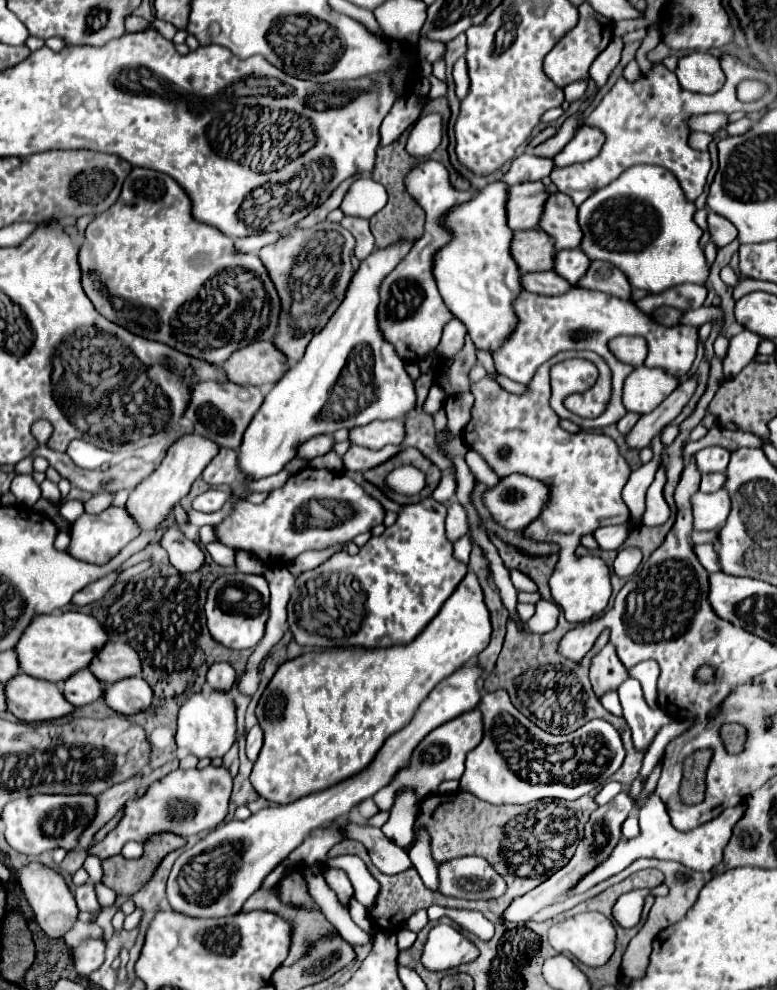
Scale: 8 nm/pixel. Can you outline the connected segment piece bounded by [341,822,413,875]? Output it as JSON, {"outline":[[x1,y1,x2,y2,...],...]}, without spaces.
{"outline":[[347,822,341,826,347,838,361,840,369,850,371,862,384,874,395,875,413,866,405,850,393,844,379,828,369,824,353,824]]}

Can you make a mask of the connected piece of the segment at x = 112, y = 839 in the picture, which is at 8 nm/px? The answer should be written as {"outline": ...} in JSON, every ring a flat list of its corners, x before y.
{"outline":[[207,766,205,770,175,770,151,784,141,798,129,800,123,806,123,818,119,820,119,824,101,842,91,844,89,854,97,856,99,860,105,860,109,856,119,854,129,840,145,844,145,838,153,838,153,834,171,832,187,838,203,830,213,830,227,816,231,786,233,780,223,766]]}

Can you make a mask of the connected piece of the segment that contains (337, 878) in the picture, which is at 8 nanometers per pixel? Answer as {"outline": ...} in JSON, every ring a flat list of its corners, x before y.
{"outline":[[327,870,325,872,325,880,327,880,327,884,337,892,337,896,339,896,339,900,343,902,343,904,347,904,349,902,349,896,353,894,353,888,351,888,351,882,349,882,349,878,347,878,347,874,343,872,343,870]]}

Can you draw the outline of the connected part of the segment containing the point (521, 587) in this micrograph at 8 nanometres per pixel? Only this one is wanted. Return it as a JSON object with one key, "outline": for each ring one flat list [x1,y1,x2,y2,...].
{"outline":[[511,570,511,580,519,592,537,592,537,584,529,576,525,576,517,570]]}

